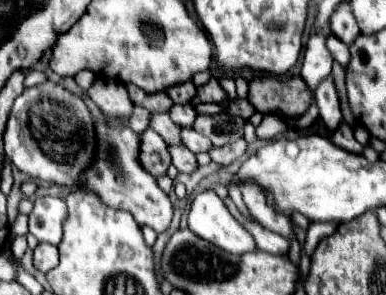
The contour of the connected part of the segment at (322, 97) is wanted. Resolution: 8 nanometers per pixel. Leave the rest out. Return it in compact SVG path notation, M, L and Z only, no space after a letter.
M327 76L315 90L315 104L319 108L319 118L323 120L325 128L333 132L341 124L341 110L339 110L339 98L333 86L333 78Z

